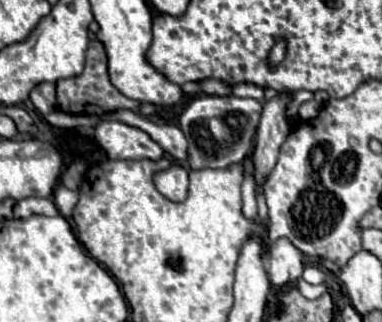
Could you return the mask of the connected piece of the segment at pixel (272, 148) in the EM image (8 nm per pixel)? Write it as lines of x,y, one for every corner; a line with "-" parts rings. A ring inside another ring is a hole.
278,95
272,101
264,103
262,119
256,131
256,145
252,151
252,163
254,163
254,181
256,185
264,185
268,181
270,171
276,165
276,159
280,155
280,147
284,145
290,125
284,117
284,103
292,95

